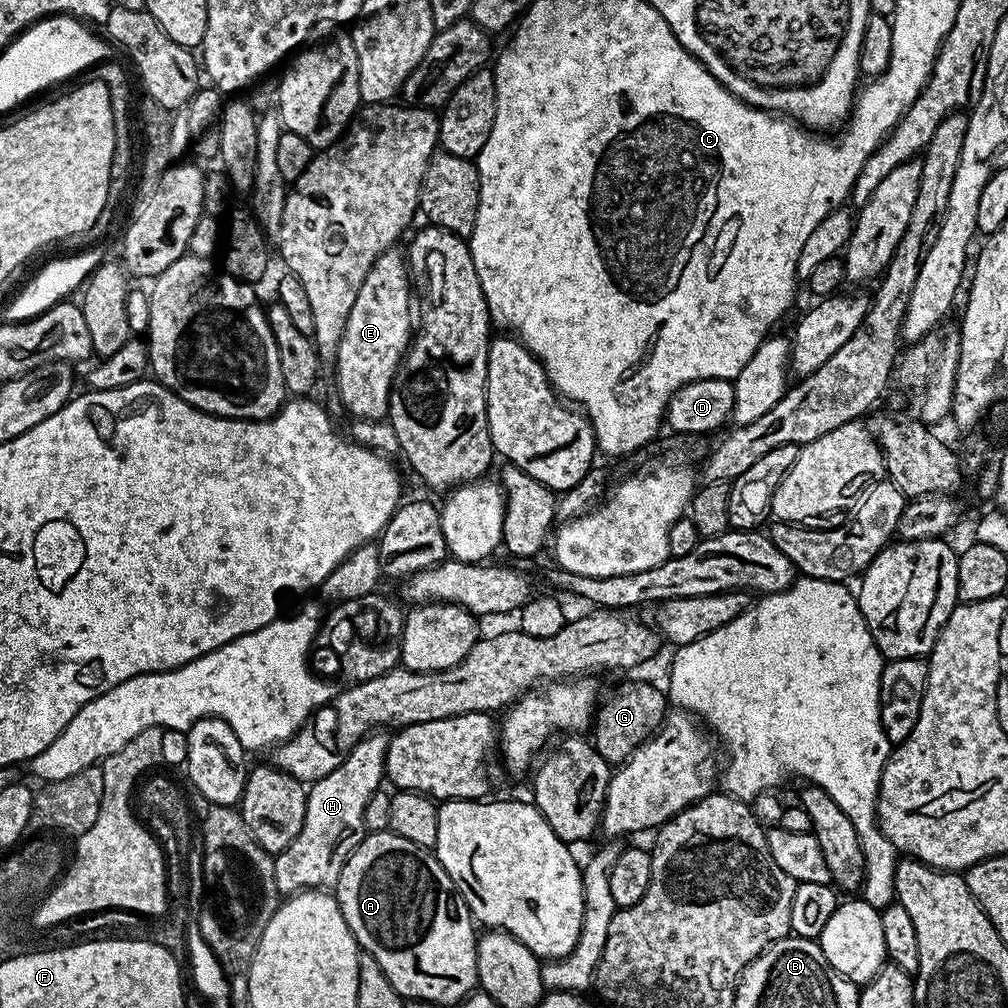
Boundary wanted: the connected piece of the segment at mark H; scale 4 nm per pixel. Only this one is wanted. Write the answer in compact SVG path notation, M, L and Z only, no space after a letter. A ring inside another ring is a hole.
M377 730L365 736L336 770L308 788L302 830L298 830L298 838L294 838L286 850L274 856L274 882L281 897L287 898L305 890L335 889L342 866L346 866L350 854L366 835L366 802L370 802L372 795L381 791L386 780L384 759L389 737L383 735L383 731Z

